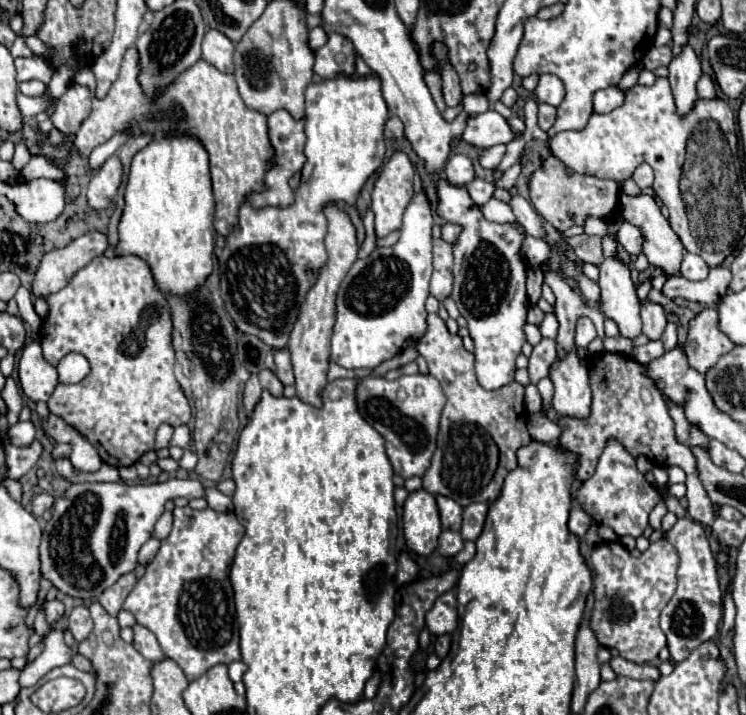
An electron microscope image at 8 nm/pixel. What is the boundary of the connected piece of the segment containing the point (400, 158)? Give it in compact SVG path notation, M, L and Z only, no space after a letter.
M395 152L379 172L373 186L371 208L375 212L375 234L383 238L401 228L403 212L413 196L413 164L405 152Z

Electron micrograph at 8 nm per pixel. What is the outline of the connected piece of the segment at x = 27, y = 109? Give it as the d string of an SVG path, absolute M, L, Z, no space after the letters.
M17 92L17 104L19 104L19 110L21 110L23 118L33 118L37 112L45 110L45 96L29 98L23 92Z

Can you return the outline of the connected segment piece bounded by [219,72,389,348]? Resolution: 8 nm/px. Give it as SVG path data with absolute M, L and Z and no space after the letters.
M375 72L367 76L355 74L339 74L333 80L323 80L319 84L309 84L305 92L307 102L307 142L305 156L307 162L301 170L301 186L295 192L295 204L291 208L261 208L253 210L249 204L239 208L239 222L233 232L227 236L223 254L221 254L221 298L225 302L227 312L231 314L235 326L245 332L261 338L271 348L285 348L289 340L289 332L297 320L299 306L315 282L315 272L325 264L325 246L323 236L327 232L327 220L321 214L321 208L327 202L347 202L355 204L357 194L367 182L367 178L383 164L385 156L385 140L383 140L383 124L389 118L387 104L381 94L379 76Z

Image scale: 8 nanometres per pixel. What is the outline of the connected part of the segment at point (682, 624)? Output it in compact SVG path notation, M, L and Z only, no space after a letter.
M683 516L675 522L675 526L665 532L665 540L671 542L679 552L679 568L677 568L677 590L669 604L661 610L661 630L667 636L667 646L673 662L683 662L699 644L715 638L719 620L723 616L723 594L719 588L717 562L709 548L707 534L699 522L689 516Z

